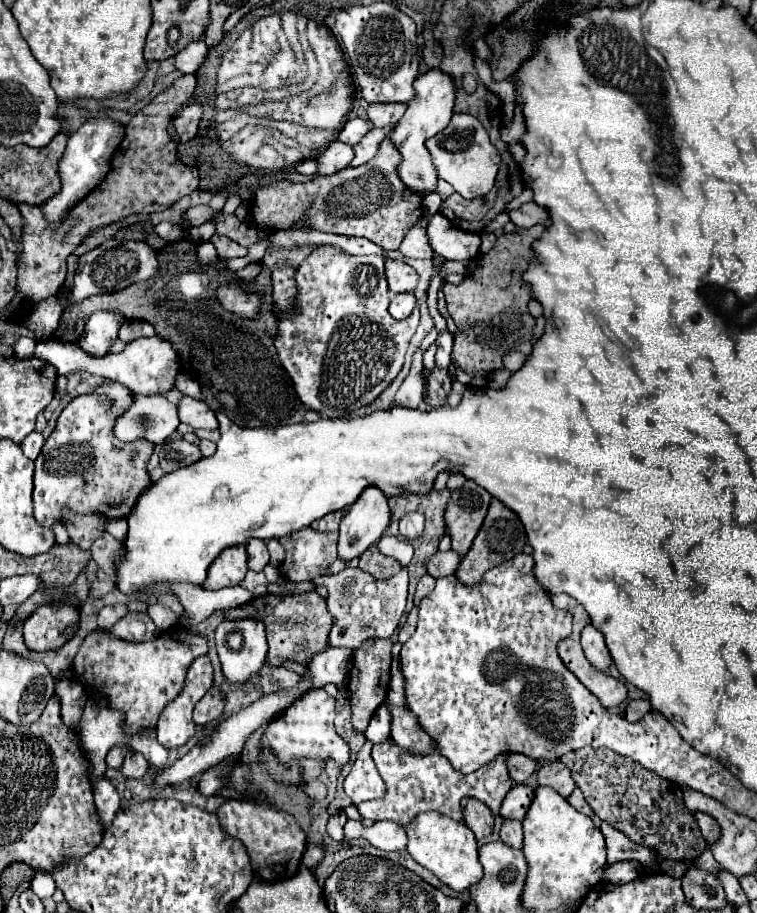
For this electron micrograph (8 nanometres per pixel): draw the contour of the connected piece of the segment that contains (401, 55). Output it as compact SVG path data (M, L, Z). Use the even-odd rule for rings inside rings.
M374 2L370 6L352 6L336 14L336 30L348 52L348 64L354 82L360 86L362 98L372 102L410 102L414 98L412 82L418 76L420 46L416 38L416 24L396 6Z

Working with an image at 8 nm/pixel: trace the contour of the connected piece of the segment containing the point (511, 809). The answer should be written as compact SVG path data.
M514 784L502 802L500 816L510 818L510 820L524 820L534 800L534 790L536 788L532 784Z

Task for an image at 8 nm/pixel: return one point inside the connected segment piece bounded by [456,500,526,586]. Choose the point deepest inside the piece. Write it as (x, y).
(502, 536)

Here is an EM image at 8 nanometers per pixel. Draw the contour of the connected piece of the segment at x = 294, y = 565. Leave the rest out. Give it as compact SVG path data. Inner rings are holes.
M310 526L294 532L290 538L280 538L280 544L286 548L286 560L280 566L280 572L292 582L314 580L316 576L324 576L328 566L336 560L336 540L338 532L316 532Z

